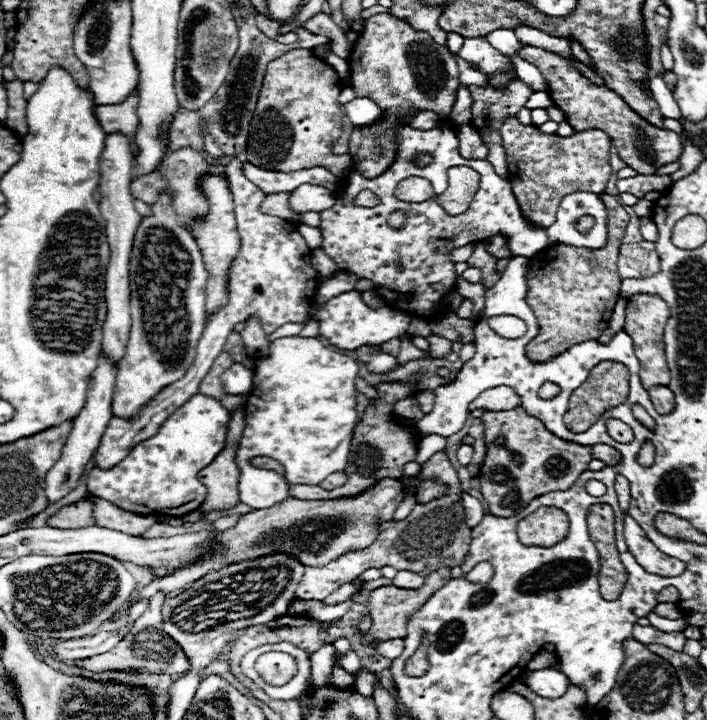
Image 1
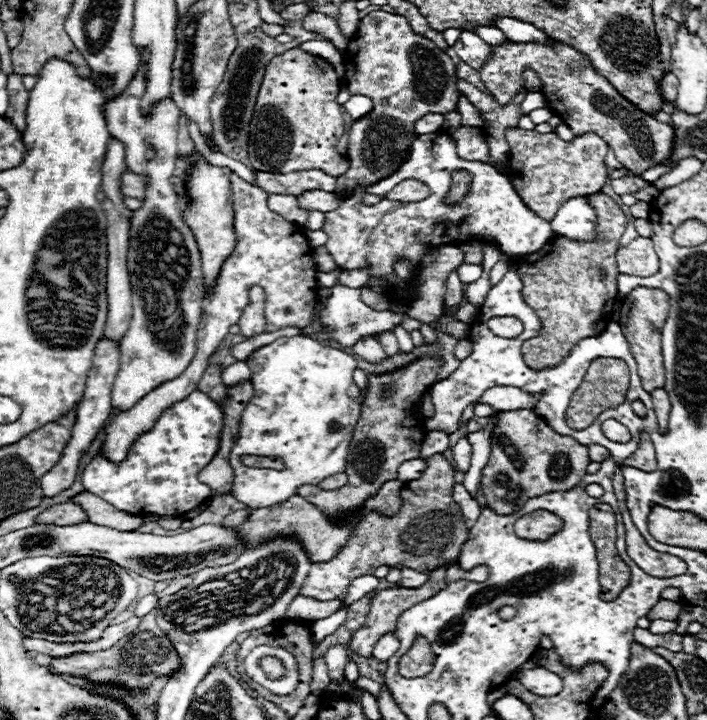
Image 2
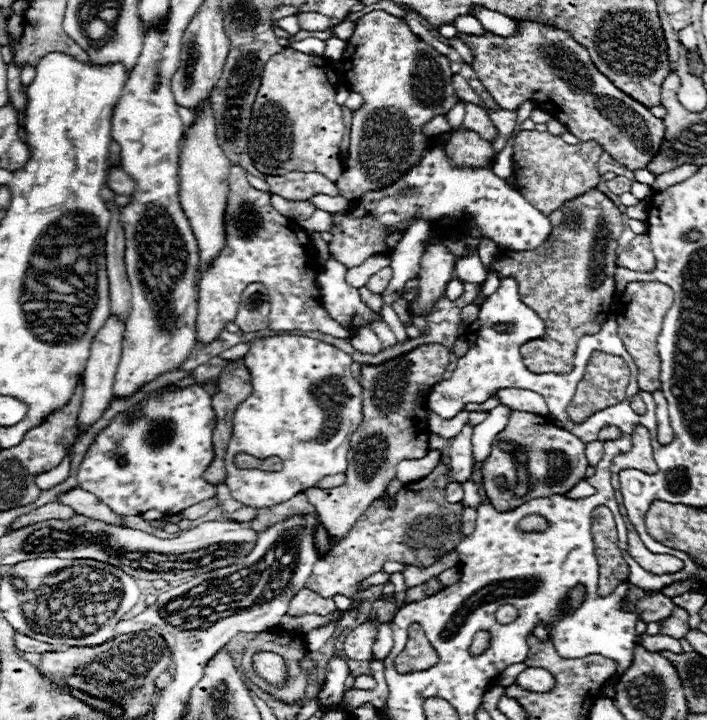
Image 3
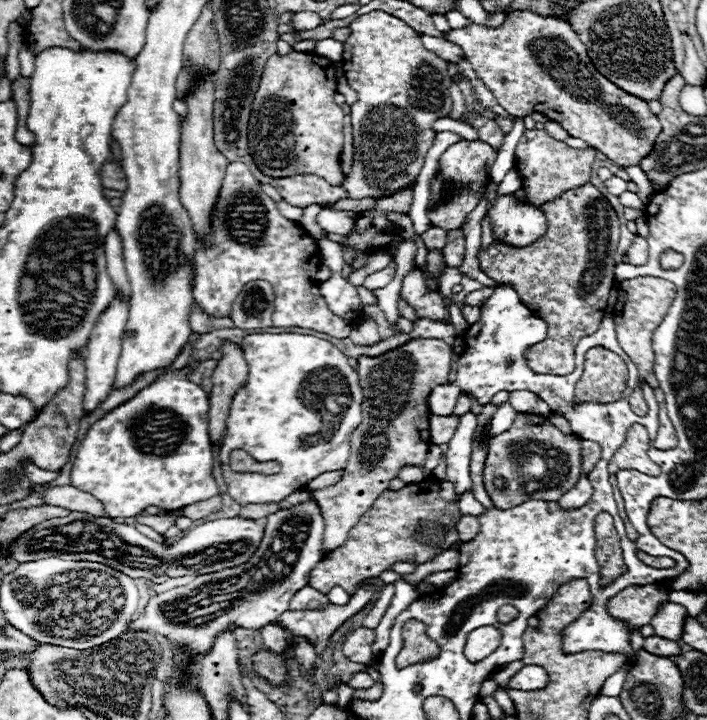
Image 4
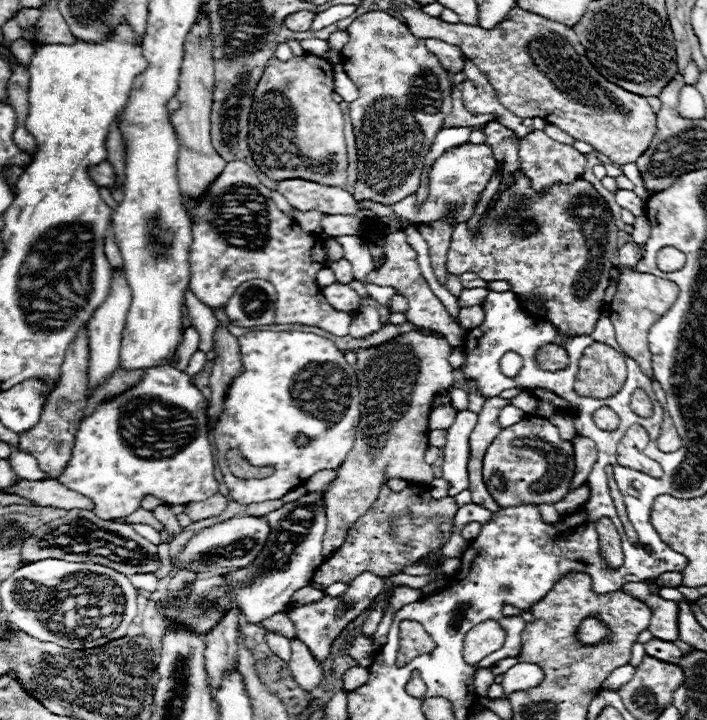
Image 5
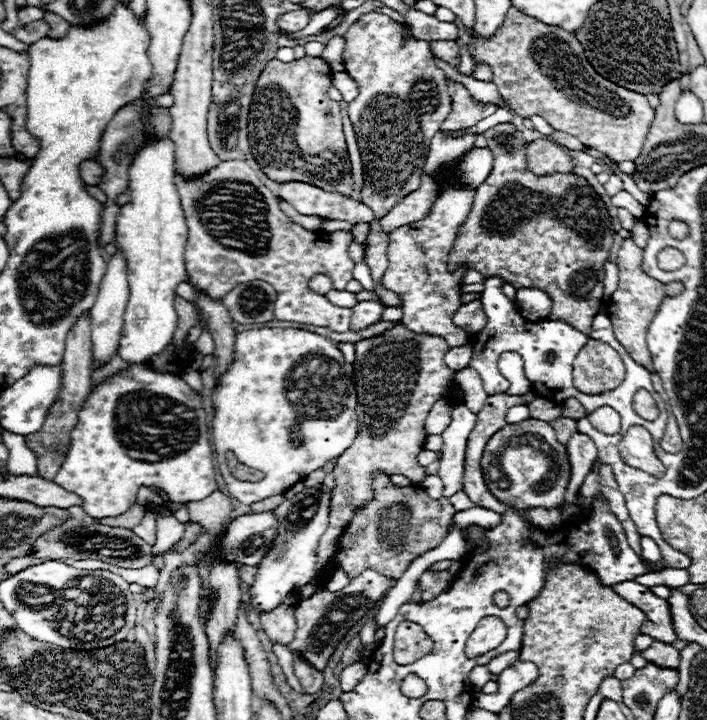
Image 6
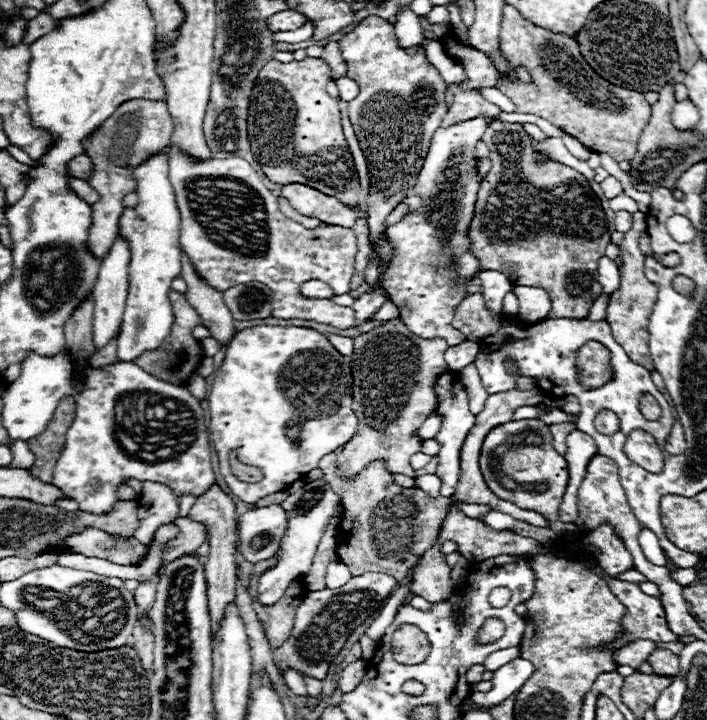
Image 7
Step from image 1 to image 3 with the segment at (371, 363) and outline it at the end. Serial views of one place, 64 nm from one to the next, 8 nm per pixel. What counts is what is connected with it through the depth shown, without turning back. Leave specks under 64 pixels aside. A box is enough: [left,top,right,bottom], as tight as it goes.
[350,326,382,354]

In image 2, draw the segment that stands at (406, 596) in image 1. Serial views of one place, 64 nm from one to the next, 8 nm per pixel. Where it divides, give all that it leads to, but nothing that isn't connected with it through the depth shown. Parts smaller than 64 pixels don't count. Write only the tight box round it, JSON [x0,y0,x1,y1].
[348,568,446,656]

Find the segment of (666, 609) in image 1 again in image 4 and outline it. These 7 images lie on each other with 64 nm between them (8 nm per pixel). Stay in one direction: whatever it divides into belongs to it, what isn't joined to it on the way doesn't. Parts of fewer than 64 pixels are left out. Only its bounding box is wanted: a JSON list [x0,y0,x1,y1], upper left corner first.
[608,586,668,630]

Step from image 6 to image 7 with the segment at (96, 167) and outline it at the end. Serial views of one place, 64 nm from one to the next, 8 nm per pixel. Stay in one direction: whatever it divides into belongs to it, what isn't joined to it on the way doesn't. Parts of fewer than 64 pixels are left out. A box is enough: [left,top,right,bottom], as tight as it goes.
[68,154,92,180]

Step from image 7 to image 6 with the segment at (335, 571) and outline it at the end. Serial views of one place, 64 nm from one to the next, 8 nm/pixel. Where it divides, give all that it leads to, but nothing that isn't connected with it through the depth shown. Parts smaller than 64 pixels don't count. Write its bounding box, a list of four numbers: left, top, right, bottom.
[324,570,348,592]

